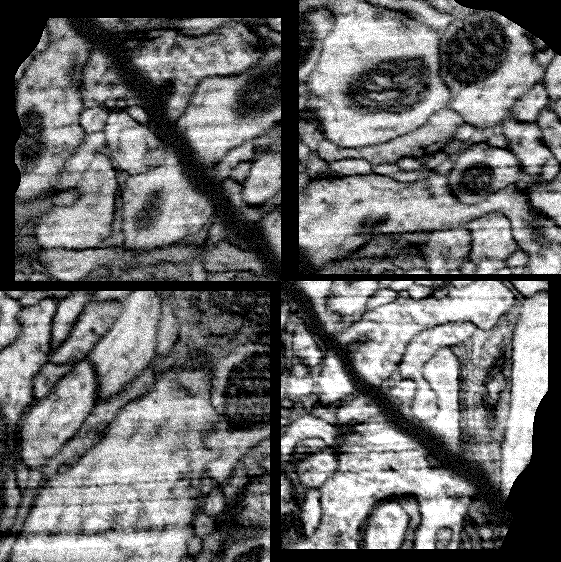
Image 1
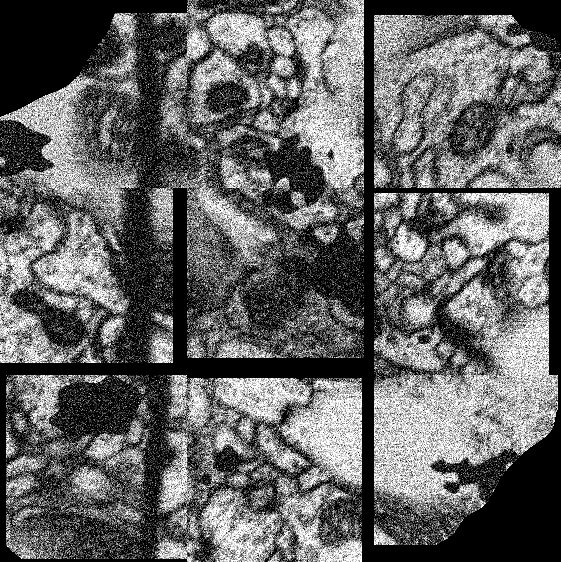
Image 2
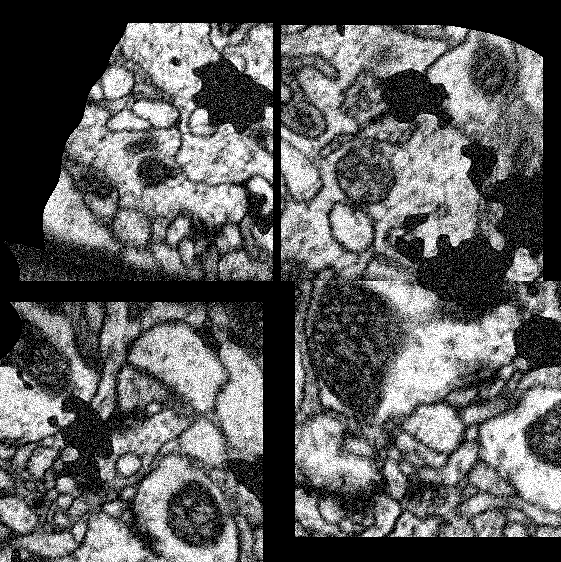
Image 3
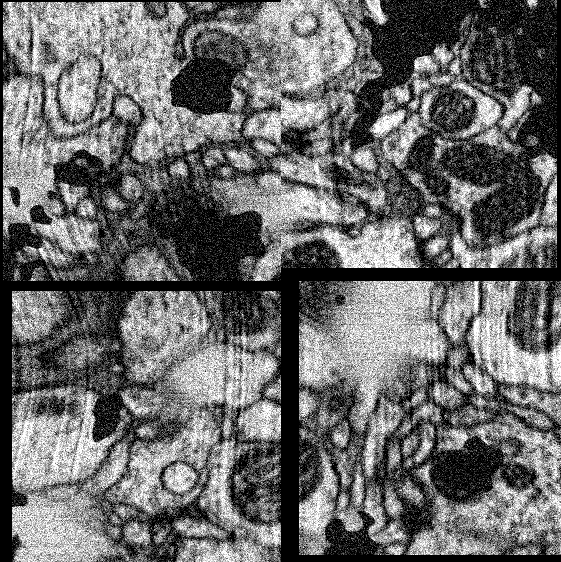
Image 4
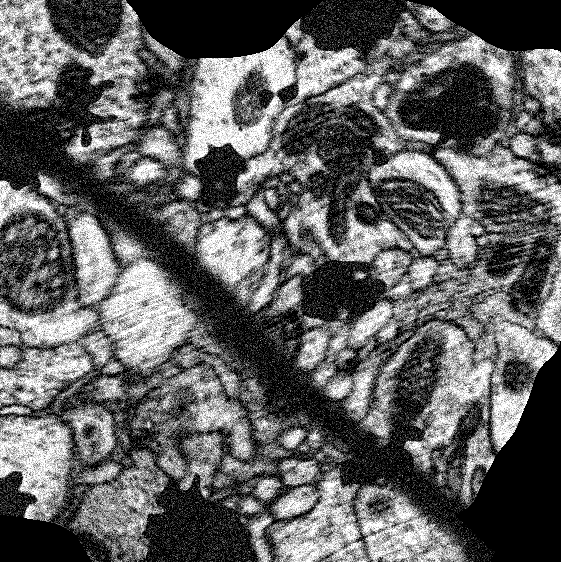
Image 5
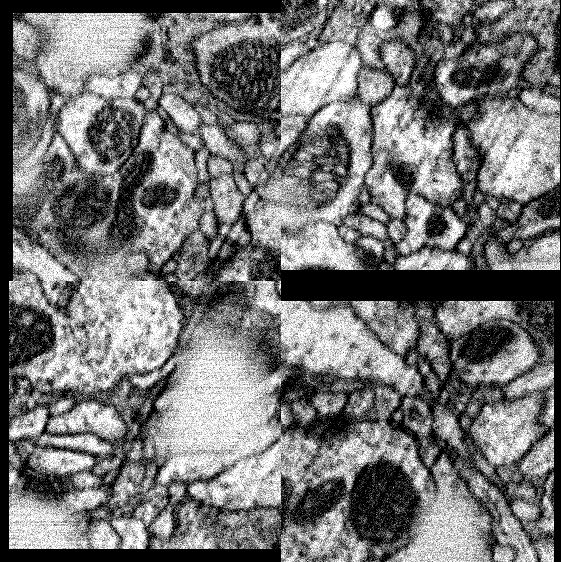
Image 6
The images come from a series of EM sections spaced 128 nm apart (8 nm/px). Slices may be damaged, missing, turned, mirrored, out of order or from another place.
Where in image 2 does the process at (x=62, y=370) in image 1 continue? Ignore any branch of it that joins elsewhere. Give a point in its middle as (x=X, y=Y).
(x=313, y=475)

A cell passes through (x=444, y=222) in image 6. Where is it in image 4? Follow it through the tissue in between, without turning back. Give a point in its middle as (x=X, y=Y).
(x=136, y=532)

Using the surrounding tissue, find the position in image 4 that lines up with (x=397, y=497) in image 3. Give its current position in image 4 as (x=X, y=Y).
(x=424, y=411)

